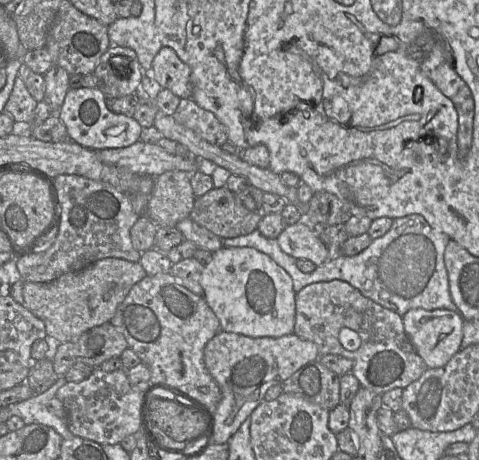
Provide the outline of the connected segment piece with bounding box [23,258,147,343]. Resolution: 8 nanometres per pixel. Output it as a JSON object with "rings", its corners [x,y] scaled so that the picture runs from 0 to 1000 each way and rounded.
{"rings":[[[211,563],[100,615],[52,613],[48,665],[90,698],[102,739],[113,746],[148,743],[184,717],[230,700],[271,628],[305,598],[292,570]]]}

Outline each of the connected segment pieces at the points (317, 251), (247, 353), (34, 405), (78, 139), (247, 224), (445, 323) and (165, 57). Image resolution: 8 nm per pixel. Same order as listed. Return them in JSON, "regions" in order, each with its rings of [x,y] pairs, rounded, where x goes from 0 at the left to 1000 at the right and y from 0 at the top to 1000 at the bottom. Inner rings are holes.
{"regions":[[[[630,478],[614,489],[597,491],[578,517],[591,548],[616,563],[641,563],[660,578],[687,565],[695,550],[672,526],[660,498]]],[[[470,720],[453,724],[426,757],[428,796],[461,850],[461,870],[443,891],[449,904],[443,965],[474,963],[551,870],[566,839],[589,835],[628,798],[666,778],[662,750],[616,724],[582,735],[526,735]]],[[[134,817],[121,820],[119,828],[92,854],[69,859],[56,870],[17,880],[15,887],[23,904],[42,907],[56,924],[88,922],[106,928],[125,943],[132,954],[150,954],[157,946],[144,937],[138,913],[121,909],[96,887],[100,872],[117,865],[121,846],[138,830]]],[[[146,191],[121,252],[154,309],[190,324],[213,326],[267,320],[292,304],[296,274],[276,254],[228,239],[223,213],[205,191]]],[[[445,407],[409,428],[397,474],[461,520],[526,507],[549,463],[518,457],[474,407]]],[[[856,672],[841,687],[841,707],[856,743],[894,800],[919,800],[962,759],[967,689],[935,672]]],[[[338,100],[319,128],[315,165],[338,191],[355,196],[374,213],[399,213],[399,148],[359,104]]]]}

